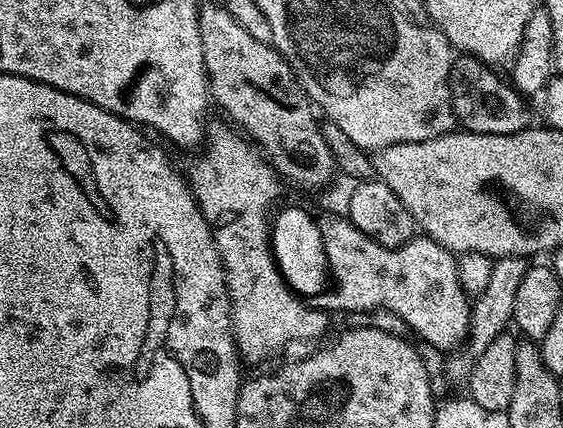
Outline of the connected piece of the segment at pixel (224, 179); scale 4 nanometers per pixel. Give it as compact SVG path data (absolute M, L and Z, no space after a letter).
M223 125L216 132L209 134L206 139L206 146L203 148L204 155L200 155L196 159L196 164L192 167L192 175L190 174L190 186L192 188L192 196L195 197L196 203L200 206L200 211L206 217L206 221L212 227L212 236L216 242L216 248L220 254L220 259L224 262L224 279L228 283L228 298L232 300L232 337L236 340L237 352L245 364L260 363L263 359L268 359L271 355L276 355L283 349L287 343L296 343L299 339L316 339L328 327L329 312L323 309L317 309L315 306L309 305L301 296L294 293L292 287L289 286L287 280L284 279L283 273L280 271L279 265L272 252L272 240L270 238L270 219L268 210L272 207L272 202L280 195L280 187L282 188L282 180L277 175L276 170L268 163L267 159L260 154L259 150L243 134L237 133L231 126Z

